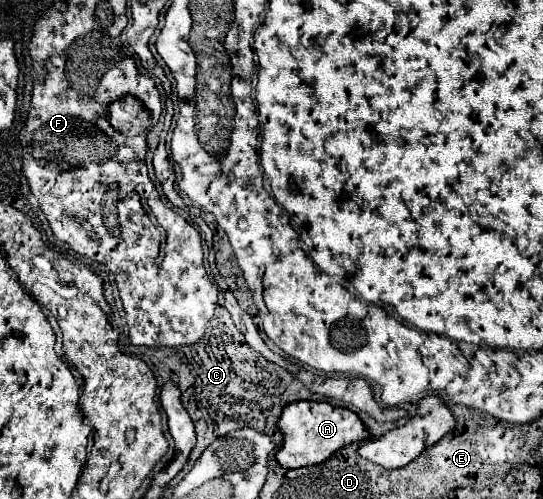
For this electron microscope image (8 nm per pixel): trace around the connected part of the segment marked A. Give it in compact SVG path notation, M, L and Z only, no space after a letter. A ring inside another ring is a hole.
M318 401L288 403L276 425L284 437L282 449L276 453L276 461L286 469L316 465L318 461L326 461L330 453L342 449L342 445L350 445L370 437L364 423L358 419L354 411L346 407L334 407L330 403L318 403Z

